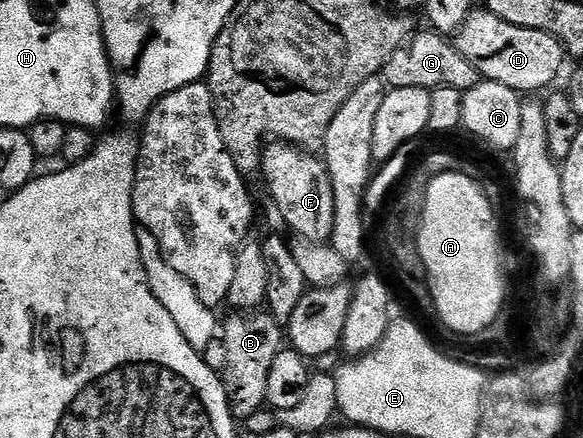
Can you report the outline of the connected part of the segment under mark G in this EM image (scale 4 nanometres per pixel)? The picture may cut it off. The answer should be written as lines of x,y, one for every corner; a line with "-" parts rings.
416,32
407,44
393,51
391,58
383,65
381,76
388,86
393,89
421,87
430,90
453,87
462,94
477,87
481,80
477,67
473,67
473,63
469,63
469,59
465,59
465,55
461,55
461,51
457,51
444,34
426,32

